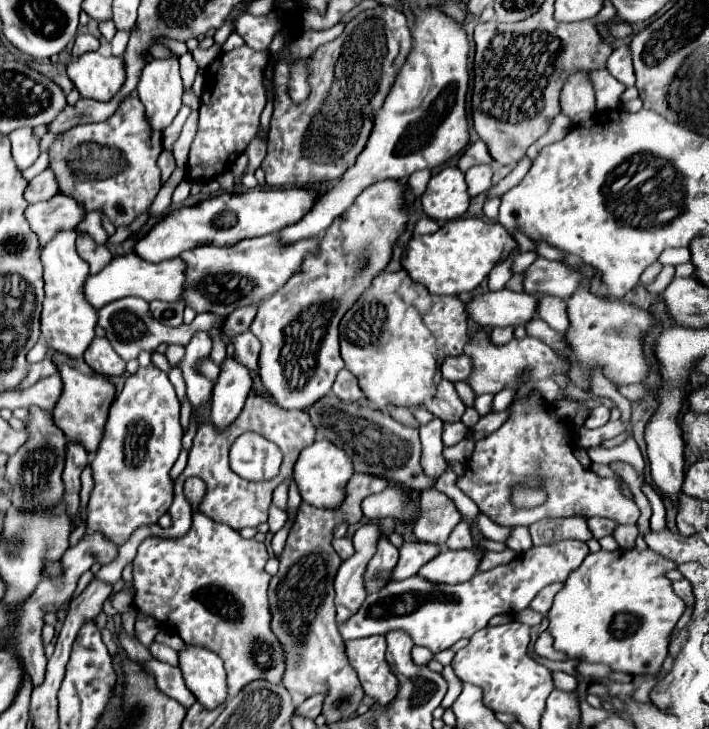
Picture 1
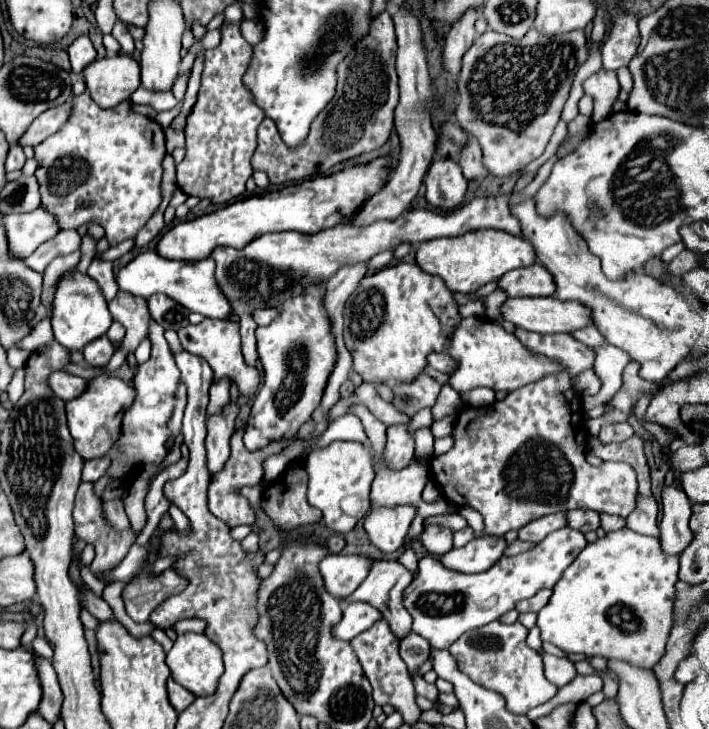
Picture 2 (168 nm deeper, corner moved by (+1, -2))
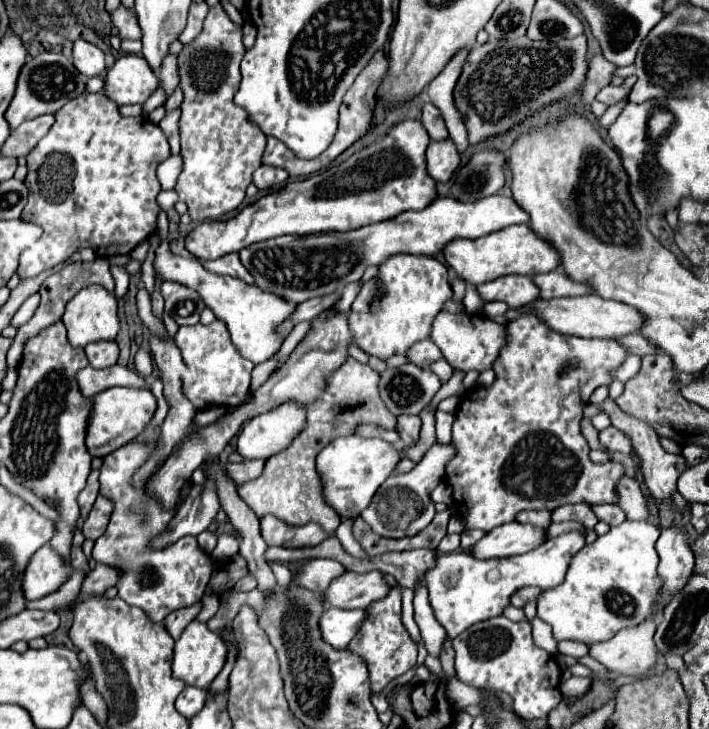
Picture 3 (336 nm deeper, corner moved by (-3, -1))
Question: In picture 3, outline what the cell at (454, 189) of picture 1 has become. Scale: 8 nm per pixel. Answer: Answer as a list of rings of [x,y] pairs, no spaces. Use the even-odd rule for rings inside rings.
[[[450,138],[442,142],[430,142],[426,158],[428,158],[428,172],[436,182],[450,180],[460,164],[460,154]]]

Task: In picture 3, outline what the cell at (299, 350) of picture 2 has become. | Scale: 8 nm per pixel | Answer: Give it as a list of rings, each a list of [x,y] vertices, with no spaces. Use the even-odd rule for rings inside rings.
[[[286,402],[270,412],[258,414],[242,426],[240,436],[238,436],[238,444],[236,444],[238,454],[244,460],[256,460],[256,458],[268,460],[270,456],[278,454],[280,450],[284,450],[292,442],[292,438],[304,428],[304,422],[306,422],[306,412],[304,412],[304,406],[298,402]]]

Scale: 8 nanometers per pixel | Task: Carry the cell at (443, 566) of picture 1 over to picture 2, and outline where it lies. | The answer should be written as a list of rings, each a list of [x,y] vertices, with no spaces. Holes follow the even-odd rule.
[[[476,537],[460,549],[450,549],[442,555],[442,565],[458,573],[482,573],[490,569],[506,549],[504,539],[500,537]]]

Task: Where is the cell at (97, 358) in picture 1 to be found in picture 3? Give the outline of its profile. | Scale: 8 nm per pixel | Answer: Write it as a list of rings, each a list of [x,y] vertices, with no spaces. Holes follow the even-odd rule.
[[[92,342],[86,344],[86,356],[92,368],[110,368],[116,364],[120,348],[116,342]]]

